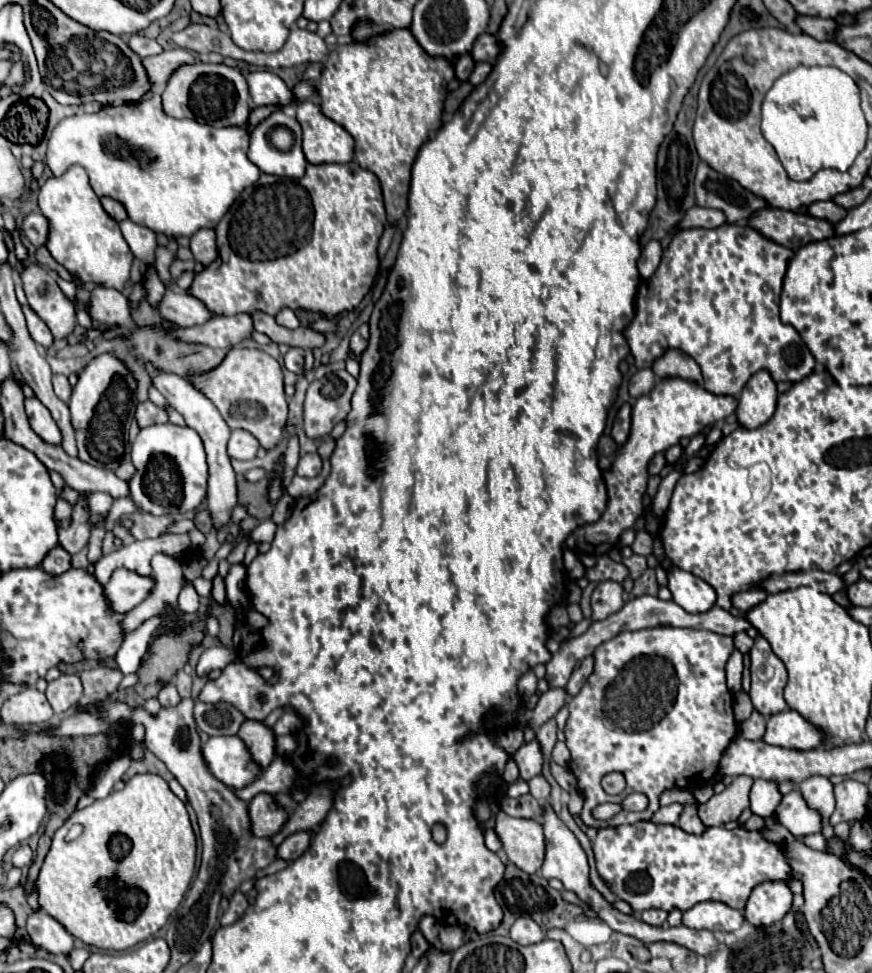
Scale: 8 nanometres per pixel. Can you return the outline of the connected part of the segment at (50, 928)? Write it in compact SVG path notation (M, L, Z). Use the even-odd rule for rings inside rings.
M36 910L28 916L26 930L32 944L38 948L44 948L52 954L68 954L72 950L74 936L44 910Z

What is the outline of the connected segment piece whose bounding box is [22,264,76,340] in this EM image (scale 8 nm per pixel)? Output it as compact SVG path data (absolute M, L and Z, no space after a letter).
M26 264L22 270L22 284L28 304L46 322L56 340L74 332L76 306L42 266Z

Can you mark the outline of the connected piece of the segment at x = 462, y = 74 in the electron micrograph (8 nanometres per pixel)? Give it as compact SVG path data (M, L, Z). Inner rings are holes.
M466 54L464 58L458 58L458 60L456 60L456 64L454 64L454 72L456 72L456 78L458 78L460 82L466 82L474 66L476 66L476 64L472 62L470 54Z

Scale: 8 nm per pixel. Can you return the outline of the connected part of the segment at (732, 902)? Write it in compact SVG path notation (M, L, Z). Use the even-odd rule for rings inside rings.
M642 820L598 830L592 846L598 874L634 912L648 908L678 908L684 912L708 900L724 902L742 912L752 888L762 882L786 882L792 894L804 892L802 882L792 876L782 844L768 842L760 830L746 830L742 826L734 830L712 826L702 834L688 834L672 824Z

